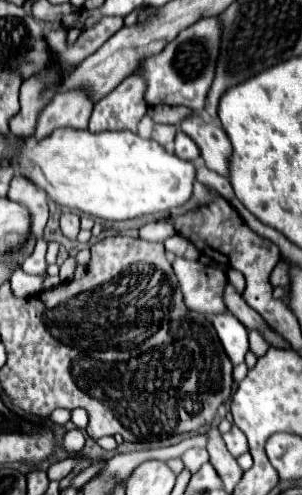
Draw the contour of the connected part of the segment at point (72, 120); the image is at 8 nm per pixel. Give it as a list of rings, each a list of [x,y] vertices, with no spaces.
[[[86,91],[58,93],[48,103],[48,107],[44,107],[44,111],[40,111],[34,139],[42,141],[52,131],[62,129],[62,127],[86,129],[90,113],[92,113],[92,101],[88,99]]]

